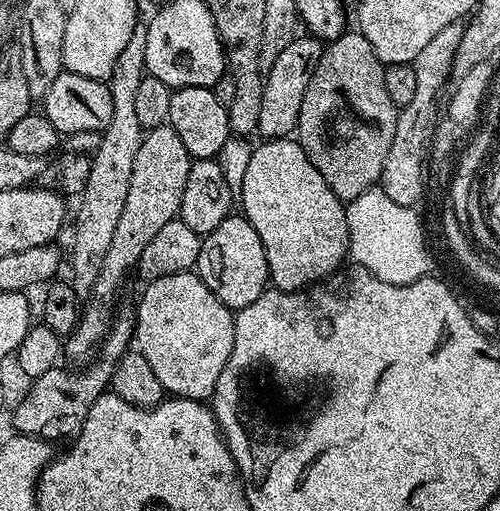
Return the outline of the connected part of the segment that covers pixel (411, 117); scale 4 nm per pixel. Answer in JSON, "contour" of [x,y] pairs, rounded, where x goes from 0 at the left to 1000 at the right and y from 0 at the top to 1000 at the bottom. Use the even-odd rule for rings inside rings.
{"contour":[[[924,39],[904,43],[878,59],[866,74],[832,106],[828,135],[832,137],[832,186],[824,200],[808,207],[796,221],[792,239],[792,270],[784,270],[784,288],[776,294],[776,309],[768,315],[768,333],[760,366],[784,395],[800,395],[800,403],[828,407],[844,391],[856,358],[856,299],[862,295],[862,274],[868,270],[870,241],[880,227],[876,186],[886,186],[894,170],[912,98],[920,98],[920,74],[928,74],[930,45]]]}

